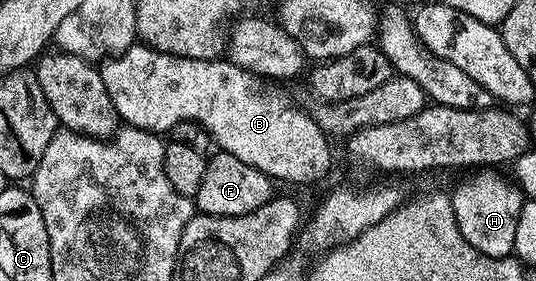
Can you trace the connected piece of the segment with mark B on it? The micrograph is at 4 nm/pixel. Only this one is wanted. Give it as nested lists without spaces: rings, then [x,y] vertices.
[[[136,42],[120,56],[102,61],[98,69],[101,82],[105,82],[105,90],[109,90],[109,98],[113,98],[113,106],[124,125],[146,132],[167,134],[178,123],[191,120],[203,125],[215,140],[219,151],[233,154],[233,158],[241,158],[241,162],[248,166],[257,166],[257,170],[266,176],[276,181],[284,180],[287,184],[315,184],[325,179],[331,168],[332,141],[321,130],[314,115],[310,111],[302,112],[289,97],[266,88],[271,86],[241,66],[232,64],[230,59],[194,60],[158,52],[148,44]]]

